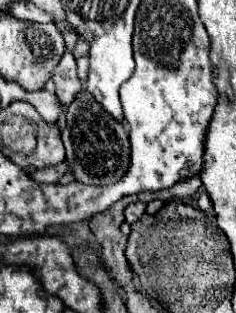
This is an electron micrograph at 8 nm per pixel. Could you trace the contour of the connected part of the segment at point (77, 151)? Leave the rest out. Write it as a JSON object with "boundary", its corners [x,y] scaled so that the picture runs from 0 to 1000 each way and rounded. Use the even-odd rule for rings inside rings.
{"boundary":[[[347,288],[322,300],[322,313],[280,345],[280,409],[263,428],[297,428],[288,460],[288,505],[220,537],[178,537],[136,556],[161,581],[220,581],[237,588],[246,569],[263,569],[288,537],[314,556],[322,581],[381,588],[381,594],[458,594],[475,581],[500,581],[525,569],[525,543],[542,543],[551,518],[551,454],[542,454],[542,415],[525,390],[483,390],[466,364],[441,364],[441,345],[373,300],[373,288]]]}

